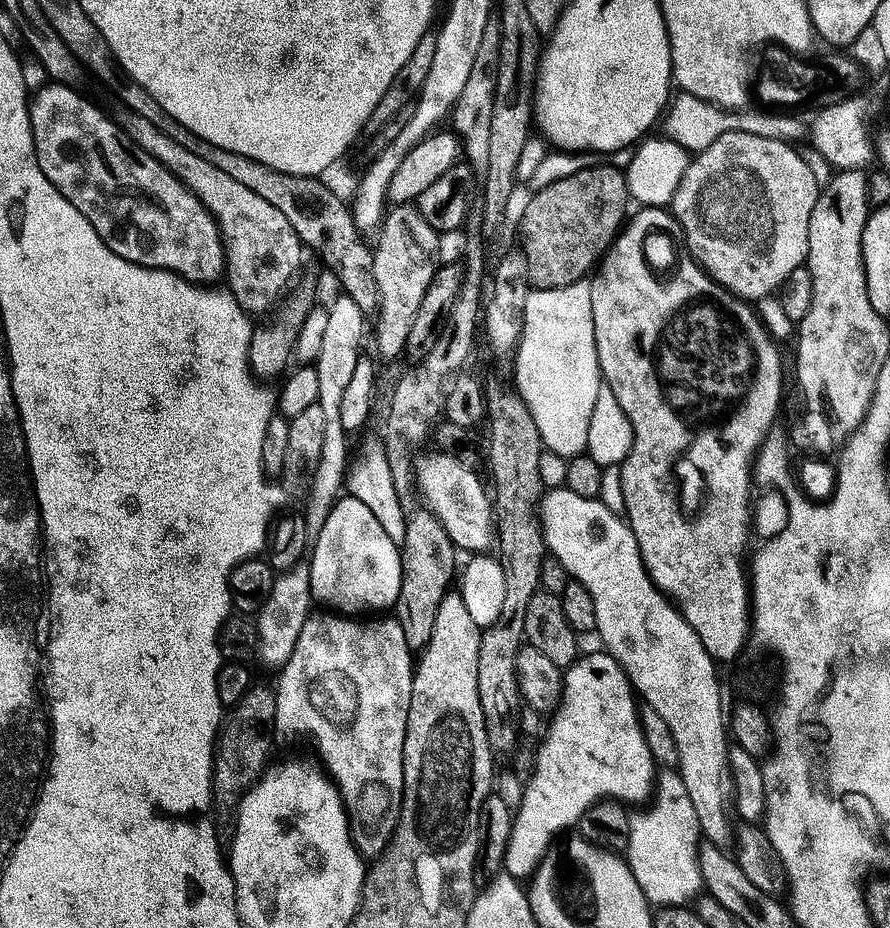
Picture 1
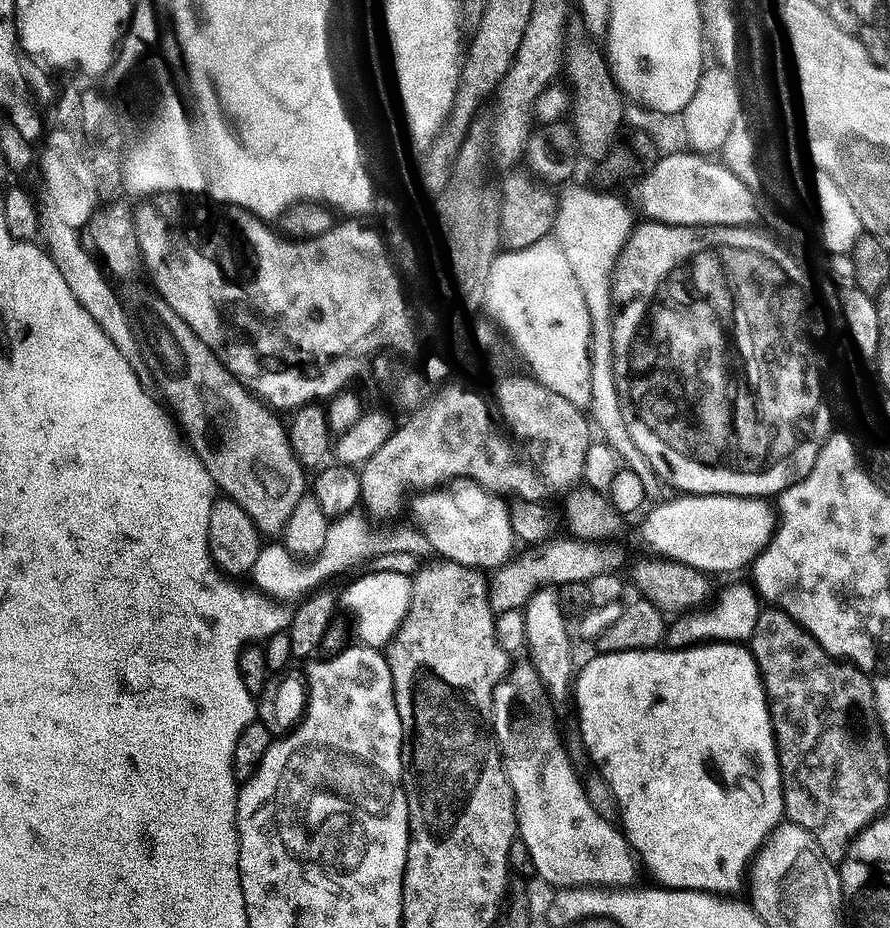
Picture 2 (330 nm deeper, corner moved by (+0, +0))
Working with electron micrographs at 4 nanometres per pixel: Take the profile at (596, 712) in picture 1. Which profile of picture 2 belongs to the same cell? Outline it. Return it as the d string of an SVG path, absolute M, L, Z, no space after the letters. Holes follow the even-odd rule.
M704 642L699 646L688 646L684 652L664 652L665 650L653 650L650 652L615 652L614 654L596 654L588 665L579 669L578 675L574 680L574 704L576 700L576 708L580 711L580 736L584 739L584 744L588 747L588 752L592 755L595 767L604 776L606 782L609 783L610 790L614 792L614 798L620 807L620 819L622 821L622 831L628 837L628 843L632 845L632 851L642 861L646 867L652 871L652 876L657 885L663 886L665 889L676 889L678 891L696 891L709 892L715 894L736 894L740 887L742 889L746 884L746 873L749 871L757 853L762 845L766 843L772 832L785 819L784 814L784 783L782 782L782 774L780 773L780 751L776 749L776 732L772 729L772 711L768 708L768 694L764 691L764 677L760 675L760 667L756 665L756 660L747 647L739 648L736 642Z

